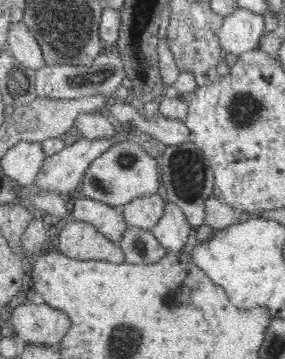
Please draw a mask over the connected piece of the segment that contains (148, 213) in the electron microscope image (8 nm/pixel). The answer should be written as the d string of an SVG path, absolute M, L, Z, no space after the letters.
M156 193L138 196L138 198L130 200L128 204L124 204L120 210L129 227L135 227L140 231L152 231L164 214L164 206L166 203Z

